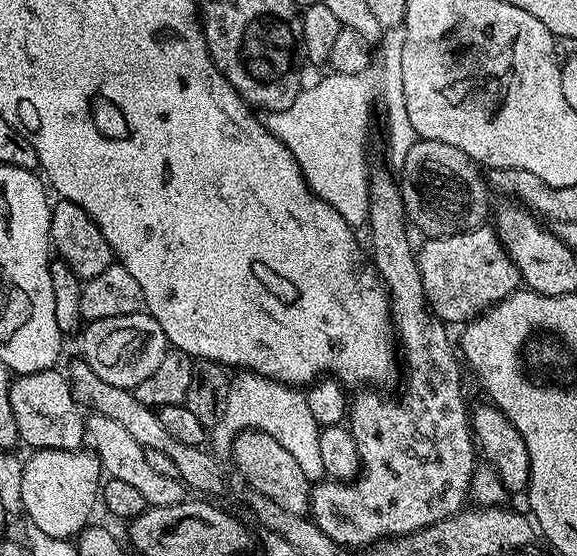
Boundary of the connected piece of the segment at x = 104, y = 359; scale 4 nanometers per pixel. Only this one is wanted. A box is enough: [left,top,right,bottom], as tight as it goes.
[82,311,169,390]

